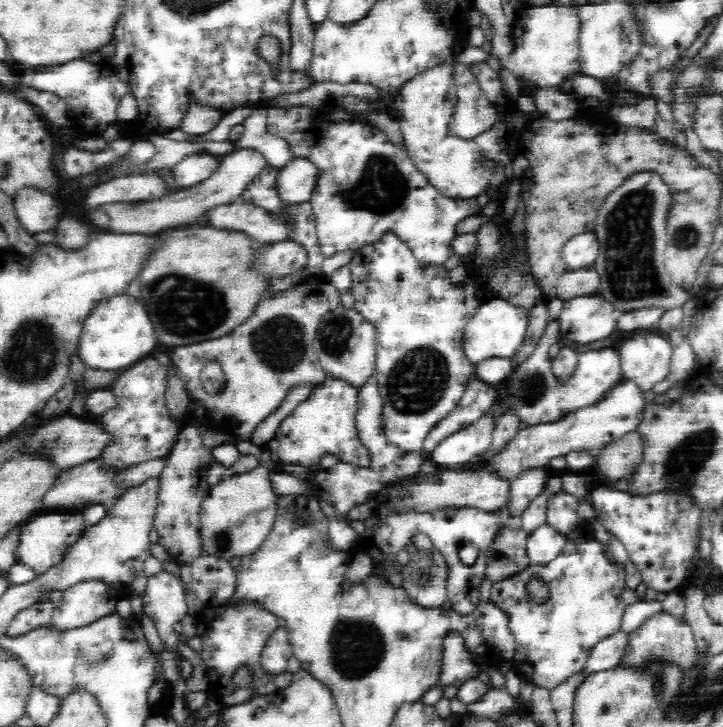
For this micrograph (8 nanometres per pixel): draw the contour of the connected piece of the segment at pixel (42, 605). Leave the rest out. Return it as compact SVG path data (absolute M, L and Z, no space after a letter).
M36 601L30 604L30 606L18 610L16 616L14 616L8 625L7 634L12 635L12 638L14 638L14 636L22 636L33 630L48 627L54 605L55 603L51 601Z

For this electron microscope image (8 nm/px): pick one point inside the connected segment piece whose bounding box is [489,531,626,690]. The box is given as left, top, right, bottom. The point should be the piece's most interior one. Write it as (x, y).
(553, 641)

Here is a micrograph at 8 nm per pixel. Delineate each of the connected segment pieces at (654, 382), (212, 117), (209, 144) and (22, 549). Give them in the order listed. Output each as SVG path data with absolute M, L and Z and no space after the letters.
M654 332L634 334L618 348L623 378L634 380L642 391L666 383L671 363L671 343Z
M192 103L184 112L184 116L181 116L176 128L184 134L199 136L210 132L223 115L223 112L211 106Z
M152 132L148 141L152 141L159 146L158 157L155 158L152 165L173 167L180 158L184 158L186 154L202 154L209 152L210 154L218 154L223 157L229 150L231 144L228 141L216 142L212 140L184 141L172 140L171 138L158 137Z
M81 512L74 514L42 514L27 520L22 527L22 538L17 550L16 562L27 564L32 568L34 575L46 572L52 566L61 561L66 548L72 542L76 542L81 534L84 534L85 526Z

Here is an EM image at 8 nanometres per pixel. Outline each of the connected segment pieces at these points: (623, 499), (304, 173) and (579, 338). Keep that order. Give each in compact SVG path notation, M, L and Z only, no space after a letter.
M610 486L596 487L590 492L588 502L596 512L595 519L602 523L608 531L612 531L613 537L618 538L624 544L629 558L639 568L643 582L655 593L680 592L684 584L686 570L692 564L692 558L698 548L698 533L696 533L697 522L700 513L696 505L686 497L676 497L664 493L651 494L649 497L632 497L626 491L617 491Z
M303 156L283 166L278 178L283 200L294 203L309 201L322 173L321 166Z
M584 294L564 300L560 314L560 344L588 344L608 338L617 326L619 313L602 295Z

